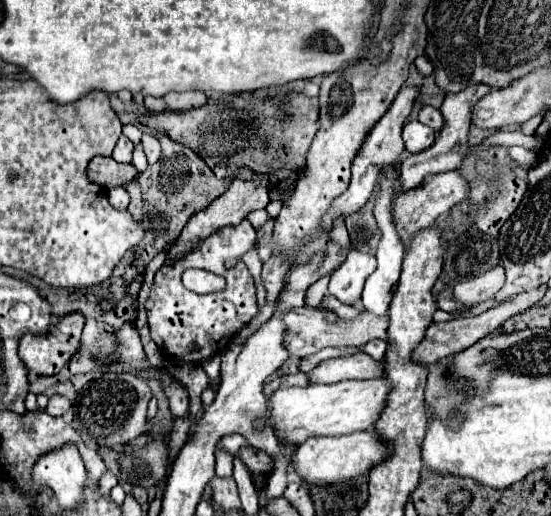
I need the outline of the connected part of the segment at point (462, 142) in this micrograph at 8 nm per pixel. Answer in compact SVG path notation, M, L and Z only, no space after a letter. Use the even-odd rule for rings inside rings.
M474 85L474 87L468 87L460 93L446 95L446 99L440 107L442 117L446 117L446 129L438 131L436 143L430 149L426 149L424 153L418 153L418 155L408 155L400 163L400 189L414 189L414 185L420 185L426 175L452 171L462 165L462 161L468 157L469 152L468 133L471 121L468 121L468 112L488 91L490 91L488 85Z

